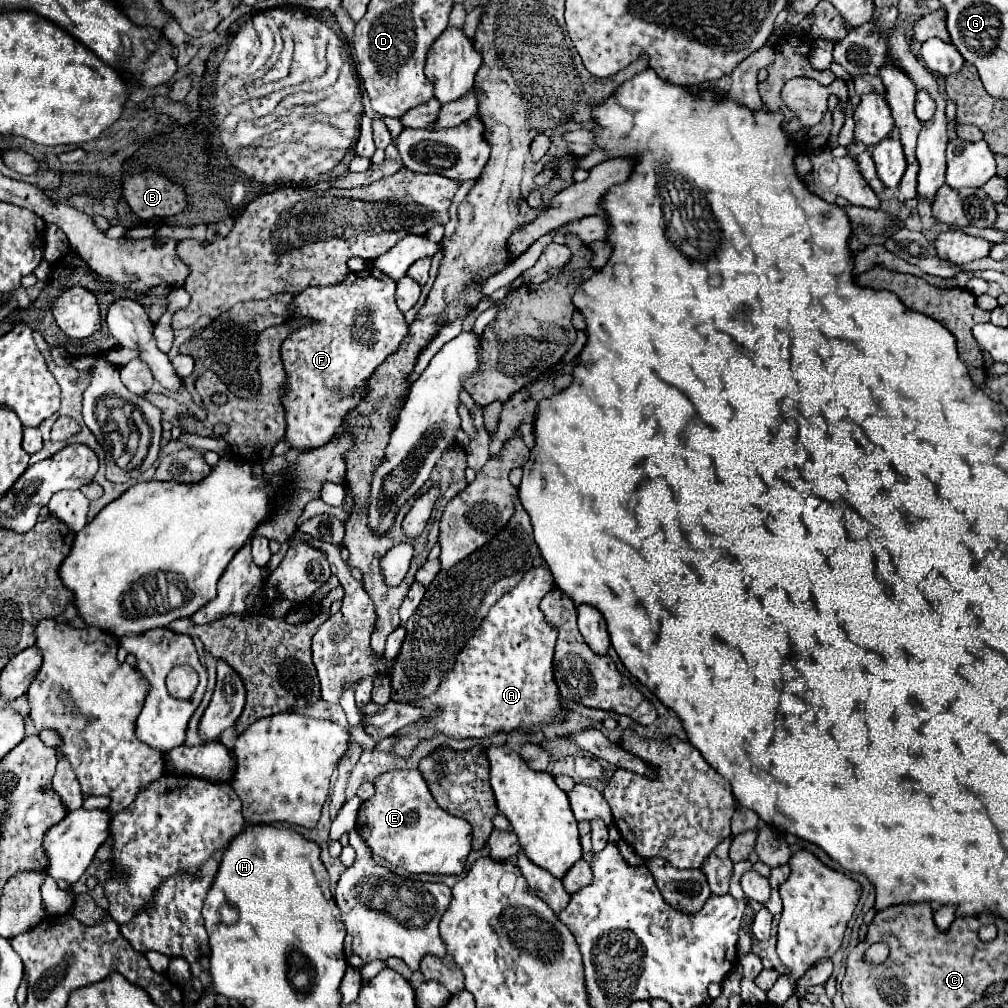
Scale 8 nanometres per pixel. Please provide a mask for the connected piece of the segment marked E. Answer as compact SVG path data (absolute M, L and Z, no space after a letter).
M392 770L382 774L376 780L376 794L360 806L356 830L372 848L372 854L412 874L462 874L472 850L470 824L436 804L418 770Z

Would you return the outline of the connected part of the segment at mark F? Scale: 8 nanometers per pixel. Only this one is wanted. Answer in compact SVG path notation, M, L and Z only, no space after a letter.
M368 268L350 272L340 284L304 288L292 298L290 320L314 316L314 322L294 330L280 346L286 372L282 406L286 410L290 446L298 450L318 448L332 440L346 414L366 394L368 378L398 350L408 334L408 324L396 306L394 292L396 282L390 276L378 268Z

